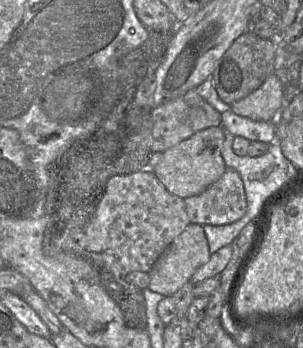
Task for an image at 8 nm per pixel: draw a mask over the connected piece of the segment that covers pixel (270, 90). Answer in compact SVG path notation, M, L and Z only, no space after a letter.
M273 72L259 88L230 106L235 114L253 121L274 121L284 107L283 85Z

